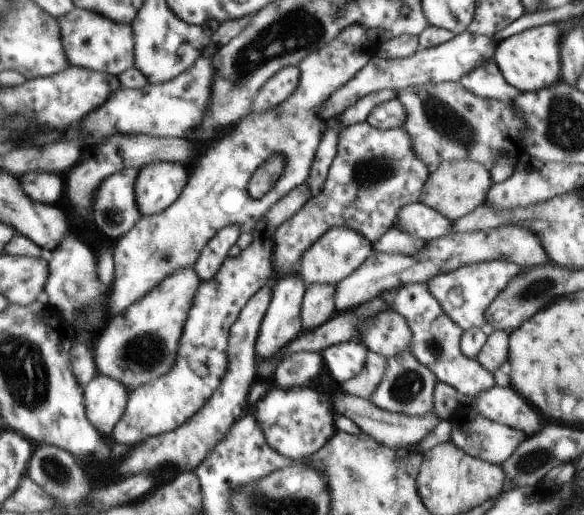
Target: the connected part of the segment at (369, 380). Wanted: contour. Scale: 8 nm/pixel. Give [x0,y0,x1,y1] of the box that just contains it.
[340,351,387,400]

